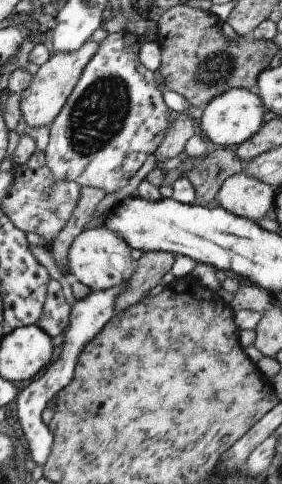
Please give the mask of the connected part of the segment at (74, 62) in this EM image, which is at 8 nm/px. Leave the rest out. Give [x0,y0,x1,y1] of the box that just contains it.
[19,39,100,130]

